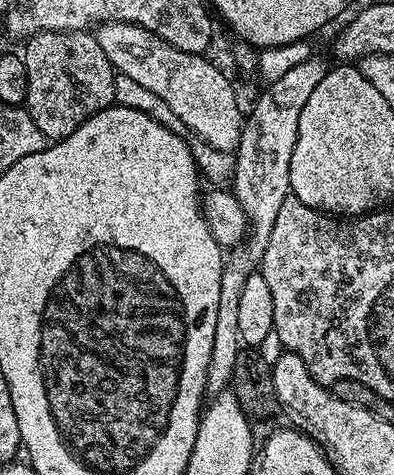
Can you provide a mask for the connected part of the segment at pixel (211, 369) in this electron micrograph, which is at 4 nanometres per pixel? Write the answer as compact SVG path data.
M308 58L305 62L296 62L289 70L284 70L276 80L259 96L254 108L241 127L239 144L236 146L233 157L233 176L230 180L232 191L246 212L248 220L248 235L239 246L233 247L225 259L222 272L222 283L219 289L217 323L214 326L214 345L211 349L210 366L207 369L207 388L209 395L215 396L227 389L233 376L234 363L242 352L240 333L238 332L239 297L242 296L242 287L250 274L255 273L260 266L262 256L270 242L270 233L274 228L275 217L282 208L282 200L290 197L290 156L294 156L294 140L298 140L298 120L302 116L302 108L306 108L306 100L310 100L314 88L326 76L330 69L330 62L324 58Z

